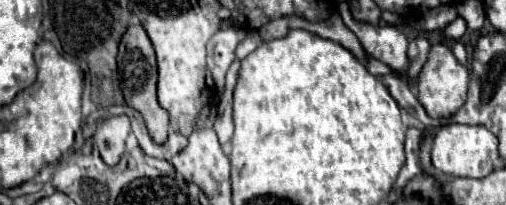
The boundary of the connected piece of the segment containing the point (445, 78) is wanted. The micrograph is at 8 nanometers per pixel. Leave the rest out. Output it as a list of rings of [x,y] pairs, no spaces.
[[[436,42],[430,48],[428,60],[418,76],[418,84],[416,84],[416,94],[420,104],[426,108],[430,118],[444,118],[444,116],[452,116],[464,102],[466,102],[466,92],[468,92],[468,68],[462,66],[452,50],[442,44]]]

